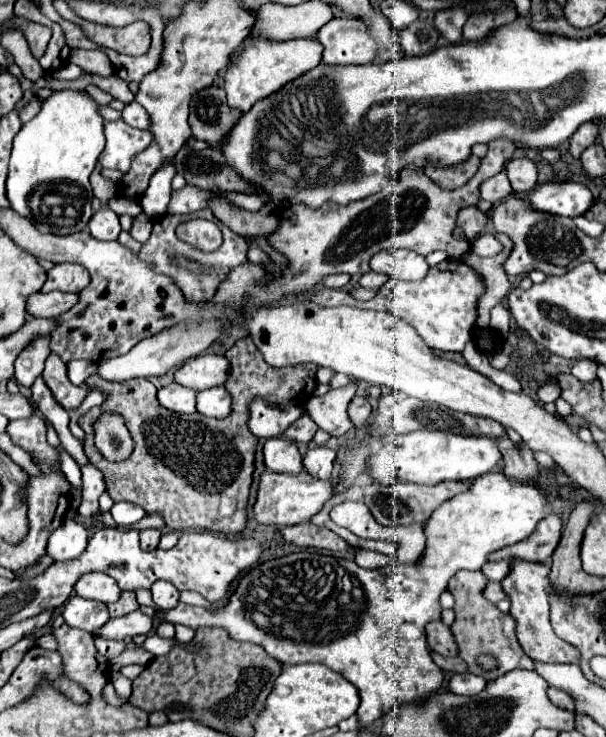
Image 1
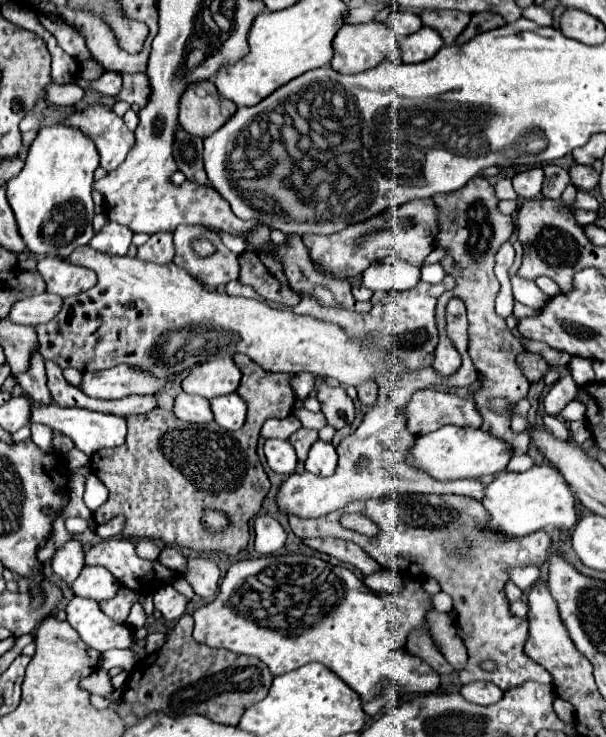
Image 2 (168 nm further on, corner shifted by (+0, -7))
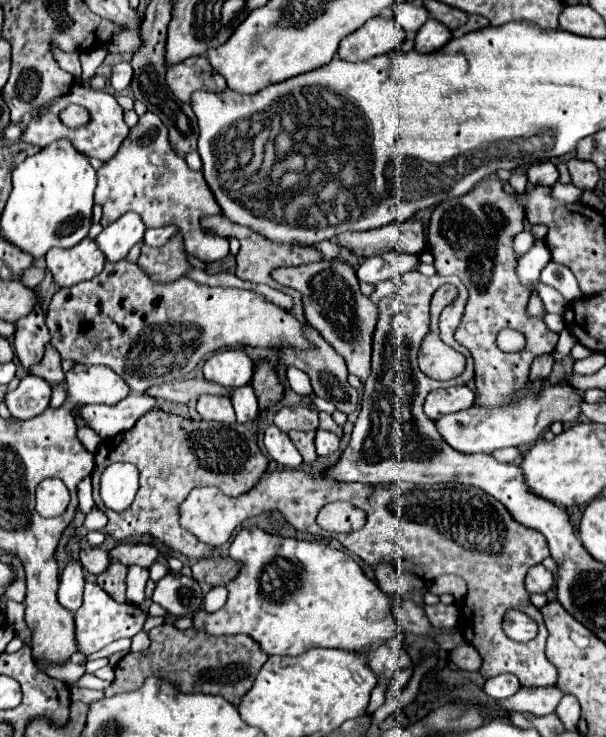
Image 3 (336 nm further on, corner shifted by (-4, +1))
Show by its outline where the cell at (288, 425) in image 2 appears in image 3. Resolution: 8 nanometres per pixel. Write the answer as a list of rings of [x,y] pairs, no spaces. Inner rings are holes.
[[[293,406],[293,408],[281,408],[275,414],[275,426],[291,432],[291,430],[317,430],[319,428],[319,416],[317,410],[305,408],[305,406]]]

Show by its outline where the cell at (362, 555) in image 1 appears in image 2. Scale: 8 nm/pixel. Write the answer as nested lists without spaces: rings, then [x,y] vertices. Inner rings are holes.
[[[381,568],[381,570],[377,570],[377,572],[369,574],[369,576],[365,576],[363,582],[371,590],[383,590],[383,592],[401,592],[401,586],[403,586],[401,578],[395,576],[393,572],[389,572],[389,570],[385,570],[385,568]]]

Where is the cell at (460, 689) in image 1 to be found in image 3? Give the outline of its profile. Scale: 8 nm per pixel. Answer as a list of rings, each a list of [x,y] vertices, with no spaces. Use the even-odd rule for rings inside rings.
[[[513,674],[493,676],[493,678],[489,678],[489,680],[483,684],[483,690],[485,690],[489,696],[497,698],[497,700],[503,700],[503,698],[513,696],[519,688],[521,688],[521,684],[519,684],[517,676],[513,676]]]

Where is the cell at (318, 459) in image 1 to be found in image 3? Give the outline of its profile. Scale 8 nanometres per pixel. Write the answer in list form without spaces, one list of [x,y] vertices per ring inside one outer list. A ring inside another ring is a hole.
[[[317,430],[315,444],[317,444],[317,454],[325,458],[339,450],[339,436],[333,432],[327,432],[327,430]]]

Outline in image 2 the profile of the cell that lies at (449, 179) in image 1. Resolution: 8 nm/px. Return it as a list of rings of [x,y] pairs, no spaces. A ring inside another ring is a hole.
[[[481,176],[469,180],[469,184],[465,184],[465,188],[459,188],[457,192],[433,196],[433,202],[441,210],[441,232],[437,234],[437,246],[447,248],[443,266],[457,280],[457,286],[449,292],[449,296],[451,299],[459,298],[465,302],[467,320],[469,320],[469,356],[477,372],[485,376],[485,380],[481,382],[481,388],[475,392],[475,404],[483,416],[481,430],[489,432],[491,436],[497,436],[499,440],[505,440],[511,446],[513,456],[525,454],[529,450],[529,434],[527,432],[513,434],[509,428],[507,416],[499,416],[487,410],[489,398],[505,396],[511,402],[519,402],[529,392],[529,380],[523,376],[523,372],[515,364],[515,356],[523,352],[523,346],[511,334],[503,318],[497,318],[495,314],[495,298],[499,294],[499,280],[495,278],[495,272],[493,272],[493,264],[495,264],[493,256],[499,250],[499,246],[509,240],[513,232],[513,218],[497,210],[495,190]],[[451,212],[457,212],[457,222],[453,224],[447,220],[447,214]]]

